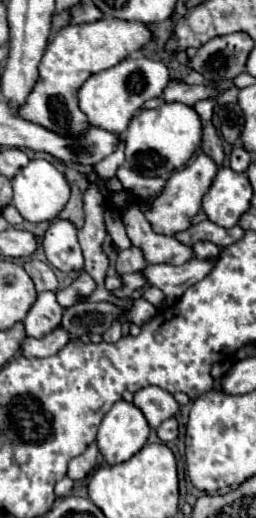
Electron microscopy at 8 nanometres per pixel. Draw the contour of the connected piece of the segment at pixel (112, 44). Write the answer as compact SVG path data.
M101 17L93 23L63 27L59 35L47 45L47 51L39 63L39 79L27 97L27 103L19 109L21 119L37 123L61 137L83 137L89 129L89 123L77 101L77 91L81 85L93 73L115 67L153 39L155 37L145 23L131 23L113 17Z

